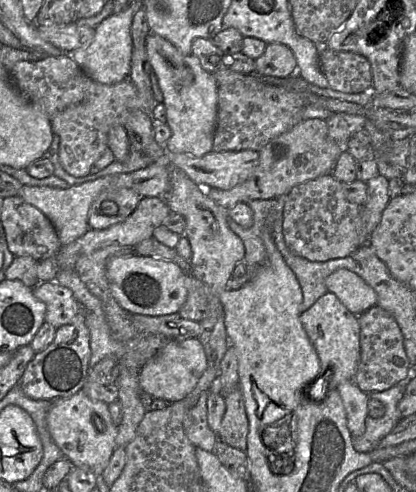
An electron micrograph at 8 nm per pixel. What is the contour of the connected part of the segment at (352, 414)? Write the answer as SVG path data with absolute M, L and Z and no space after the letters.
M353 381L341 383L337 390L345 408L348 430L353 438L359 437L365 431L369 395L362 391Z

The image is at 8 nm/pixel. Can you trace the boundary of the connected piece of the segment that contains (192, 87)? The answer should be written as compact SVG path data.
M152 32L146 37L145 47L163 94L167 125L171 129L166 151L196 157L212 151L218 115L218 84L213 73L205 71L195 55L183 55L171 42Z

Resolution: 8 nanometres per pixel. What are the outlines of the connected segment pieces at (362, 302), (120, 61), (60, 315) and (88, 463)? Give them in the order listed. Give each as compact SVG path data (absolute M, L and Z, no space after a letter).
M336 270L326 278L325 284L328 291L334 293L341 303L356 316L377 305L374 289L352 271Z
M131 5L120 13L113 13L95 28L94 38L87 46L65 54L70 55L83 71L97 83L110 85L128 79L133 51L132 22L135 12L141 6Z
M55 281L39 282L33 288L34 296L45 303L45 321L56 329L70 324L80 312L80 304L73 292Z
M82 390L70 397L53 401L47 415L50 435L73 467L87 468L101 475L116 448L118 426L114 424L108 404L92 400Z

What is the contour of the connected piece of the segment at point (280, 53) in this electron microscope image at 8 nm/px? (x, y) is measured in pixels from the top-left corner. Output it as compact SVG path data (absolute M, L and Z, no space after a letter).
M279 43L267 44L264 53L255 60L255 71L263 76L286 78L294 74L296 68L292 50Z

